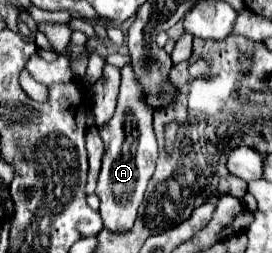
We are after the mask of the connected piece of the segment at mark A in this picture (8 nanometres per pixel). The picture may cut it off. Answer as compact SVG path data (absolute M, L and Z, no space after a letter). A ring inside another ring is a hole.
M123 68L123 84L117 96L117 108L111 122L97 126L105 154L101 164L101 174L97 182L95 194L101 198L101 218L107 228L113 232L123 232L131 228L137 218L137 208L145 198L147 184L155 172L157 160L157 140L153 134L153 110L143 102L143 94L139 94L139 82L135 82L135 72L131 68Z

